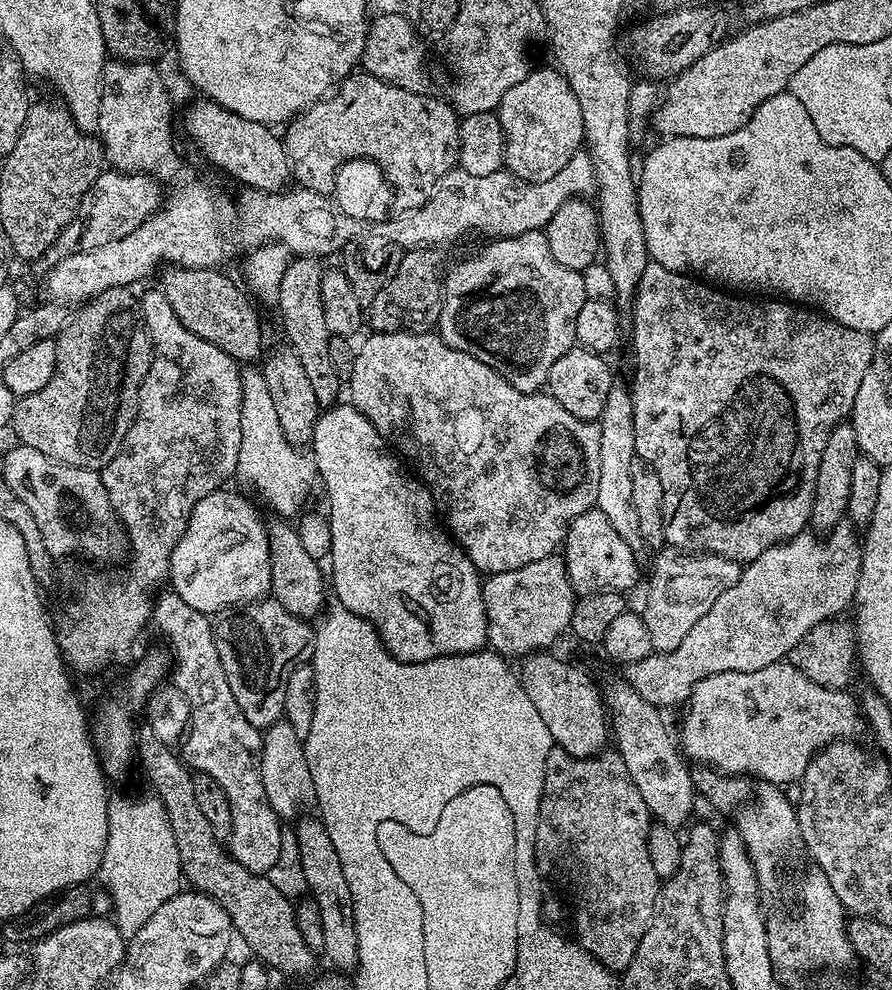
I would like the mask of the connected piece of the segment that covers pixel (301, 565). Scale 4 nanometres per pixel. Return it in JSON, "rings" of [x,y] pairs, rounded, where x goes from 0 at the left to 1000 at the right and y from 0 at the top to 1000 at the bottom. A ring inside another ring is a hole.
{"rings":[[[309,523],[306,526],[306,529],[299,530],[303,568],[305,569],[303,572],[304,601],[313,610],[321,612],[321,616],[325,616],[325,620],[330,620],[342,628],[349,627],[349,622],[351,624],[358,623],[365,614],[365,610],[363,611],[365,582],[364,579],[363,582],[359,579],[360,567],[343,560],[333,534],[322,524]]]}

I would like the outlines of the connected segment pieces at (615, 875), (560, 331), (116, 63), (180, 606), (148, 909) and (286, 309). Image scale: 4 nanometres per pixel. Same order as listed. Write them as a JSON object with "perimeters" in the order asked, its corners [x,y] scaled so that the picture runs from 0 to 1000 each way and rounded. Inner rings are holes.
{"perimeters":[[[[627,754],[620,755],[612,770],[610,805],[601,831],[603,877],[611,890],[620,889],[641,908],[645,948],[650,957],[691,984],[706,976],[740,906],[742,888],[733,881],[725,859],[726,838],[732,832],[724,810],[720,810],[720,802],[715,802],[715,794],[711,794],[711,786],[706,786],[706,778],[702,778],[694,760],[678,758],[666,764],[641,764]]],[[[609,233],[556,240],[544,246],[547,247],[539,255],[534,255],[530,259],[525,259],[521,263],[513,264],[503,275],[501,272],[500,278],[496,283],[498,308],[496,309],[496,317],[493,318],[491,338],[504,349],[509,349],[513,354],[518,354],[522,358],[536,362],[536,366],[545,366],[545,370],[549,370],[549,374],[554,374],[563,382],[567,382],[567,386],[572,386],[572,390],[576,390],[576,394],[581,394],[582,396],[607,395],[613,389],[617,370],[621,370],[621,366],[626,366],[626,362],[630,362],[630,358],[635,358],[646,347],[648,313],[652,313],[656,303],[659,302],[659,298],[655,292],[654,278],[639,273],[635,269],[630,269],[630,265],[621,262],[621,257],[617,257],[617,244]]],[[[129,59],[118,64],[110,140],[117,146],[120,165],[129,173],[159,174],[187,184],[201,172],[202,158],[197,155],[197,137],[193,134],[193,101],[188,98],[188,89],[175,68],[170,63],[148,65],[145,61]]],[[[184,597],[178,599],[180,602],[174,603],[170,626],[188,641],[188,646],[193,649],[191,667],[196,672],[195,683],[197,679],[198,685],[202,686],[200,694],[206,700],[212,713],[215,714],[215,726],[211,729],[211,738],[204,747],[204,757],[206,756],[204,767],[216,781],[240,786],[240,790],[249,794],[258,810],[260,823],[260,838],[253,845],[258,864],[271,875],[276,875],[276,879],[293,883],[304,882],[304,877],[314,869],[314,856],[318,853],[318,844],[314,841],[316,829],[307,822],[298,806],[298,798],[294,794],[296,744],[293,736],[280,733],[280,729],[276,729],[276,721],[271,721],[271,716],[267,714],[262,701],[258,701],[258,689],[253,689],[253,677],[249,677],[249,665],[244,665],[239,627],[230,619],[217,616],[217,612],[209,612],[209,608],[204,608],[204,604],[200,604],[197,598]]],[[[127,803],[121,810],[121,841],[119,855],[114,863],[114,871],[110,882],[110,889],[117,892],[121,905],[126,908],[126,917],[130,920],[128,932],[132,940],[147,947],[173,927],[177,915],[182,911],[191,911],[204,900],[204,882],[202,880],[202,864],[200,851],[195,851],[195,834],[191,834],[191,826],[186,822],[186,814],[174,803],[157,804],[151,808],[148,804]]],[[[334,259],[321,269],[314,290],[314,323],[318,326],[318,335],[323,338],[322,346],[334,358],[334,366],[343,370],[343,379],[348,390],[357,402],[360,413],[376,412],[382,407],[381,384],[383,377],[370,363],[370,345],[373,337],[365,333],[365,313],[361,313],[361,281],[364,272],[359,271],[360,264],[349,259]]]]}

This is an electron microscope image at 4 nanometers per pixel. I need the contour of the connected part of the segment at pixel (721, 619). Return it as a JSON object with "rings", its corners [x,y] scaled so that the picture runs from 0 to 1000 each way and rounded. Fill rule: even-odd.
{"rings":[[[943,527],[933,532],[932,537],[919,540],[902,535],[879,545],[876,549],[863,552],[863,556],[850,560],[850,564],[837,567],[830,575],[830,586],[823,588],[778,628],[778,633],[765,649],[754,659],[735,659],[720,665],[720,669],[703,672],[702,685],[715,701],[734,715],[749,717],[752,711],[766,712],[771,703],[787,689],[787,685],[796,685],[796,681],[811,679],[844,679],[854,677],[864,671],[876,670],[917,632],[923,626],[930,626],[952,617],[960,604],[962,580],[964,579],[964,560],[966,545],[954,528]]]}

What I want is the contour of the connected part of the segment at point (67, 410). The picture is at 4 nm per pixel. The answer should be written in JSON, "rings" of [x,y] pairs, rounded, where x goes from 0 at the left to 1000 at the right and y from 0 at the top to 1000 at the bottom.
{"rings":[[[147,290],[124,291],[104,299],[93,309],[86,310],[90,312],[83,315],[83,318],[73,327],[66,339],[62,340],[63,369],[61,370],[61,378],[56,382],[56,386],[52,386],[52,390],[47,390],[47,394],[38,394],[38,398],[29,398],[19,403],[11,432],[12,435],[18,435],[19,441],[17,443],[21,447],[29,451],[38,451],[38,455],[47,455],[47,459],[52,459],[56,465],[63,466],[64,469],[77,469],[78,471],[102,473],[104,475],[115,475],[126,466],[128,459],[132,459],[132,455],[137,451],[137,446],[152,421],[155,398],[157,397],[159,386],[166,381],[168,366],[170,365],[170,343],[166,340],[166,334],[161,332],[161,325],[157,321],[154,296],[150,297],[148,295],[151,294]]]}

